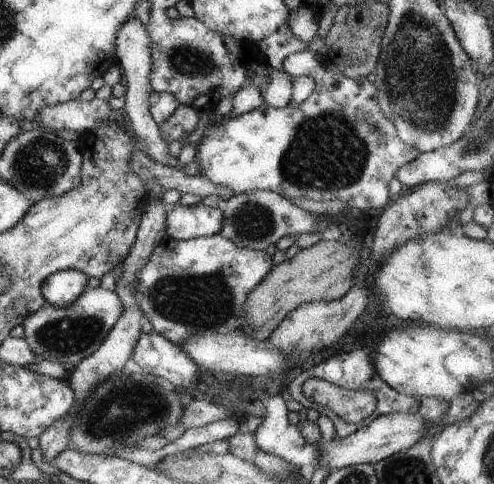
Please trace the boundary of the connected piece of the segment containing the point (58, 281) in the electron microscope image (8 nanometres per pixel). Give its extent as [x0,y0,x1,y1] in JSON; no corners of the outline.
[41,270,90,308]

